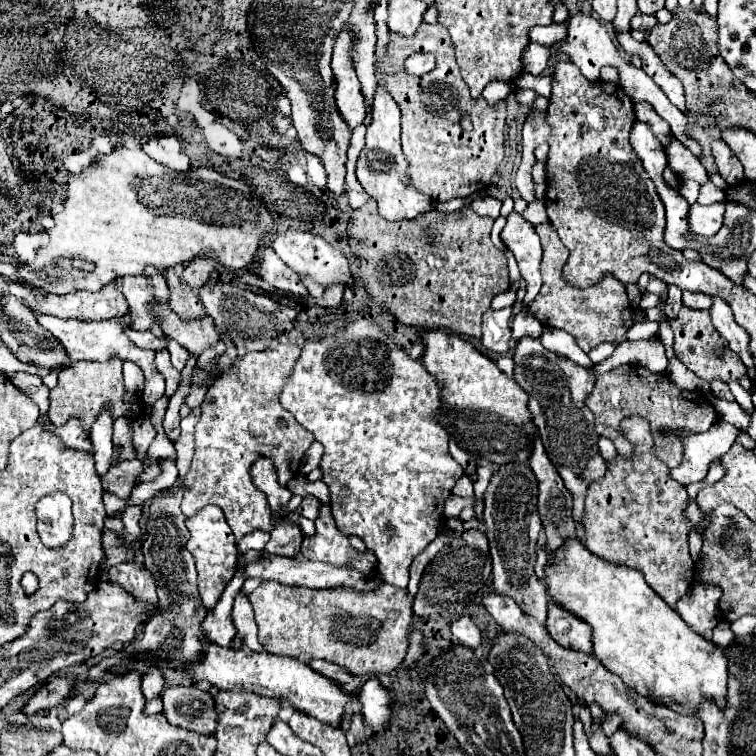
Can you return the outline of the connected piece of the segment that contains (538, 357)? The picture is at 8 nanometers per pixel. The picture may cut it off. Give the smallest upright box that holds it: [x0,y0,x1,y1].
[515,338,607,522]

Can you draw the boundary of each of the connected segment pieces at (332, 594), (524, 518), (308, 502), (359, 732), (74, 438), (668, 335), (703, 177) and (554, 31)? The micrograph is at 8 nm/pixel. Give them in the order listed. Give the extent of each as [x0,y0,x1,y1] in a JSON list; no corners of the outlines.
[[249,582,411,676],[485,462,547,622],[297,496,321,520],[346,714,367,748],[37,414,93,452],[658,319,675,359],[669,138,709,184],[529,24,567,46]]

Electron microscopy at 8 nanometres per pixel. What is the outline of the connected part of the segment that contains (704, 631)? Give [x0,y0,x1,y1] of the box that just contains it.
[677,582,719,638]

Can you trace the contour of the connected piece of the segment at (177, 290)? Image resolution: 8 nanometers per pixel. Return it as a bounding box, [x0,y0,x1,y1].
[165,274,205,318]

